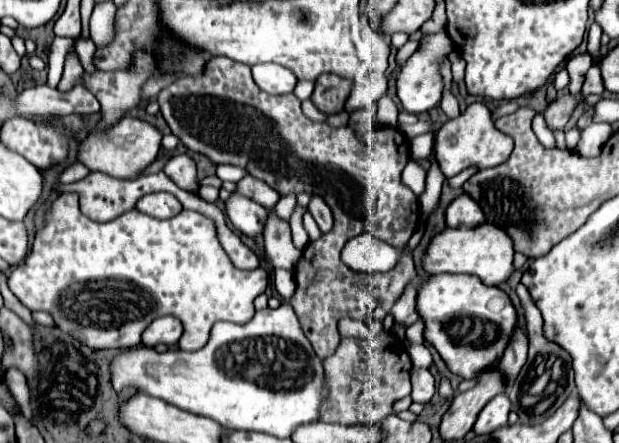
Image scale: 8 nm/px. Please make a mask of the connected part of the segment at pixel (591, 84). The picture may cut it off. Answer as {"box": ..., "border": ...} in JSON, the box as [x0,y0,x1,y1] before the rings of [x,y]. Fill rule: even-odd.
{"box":[581,65,603,97],"border":[[[593,65],[587,75],[585,75],[585,83],[583,83],[583,89],[581,89],[581,97],[587,97],[587,95],[599,95],[603,93],[603,81],[601,81],[601,75],[599,75],[599,67]]]}

